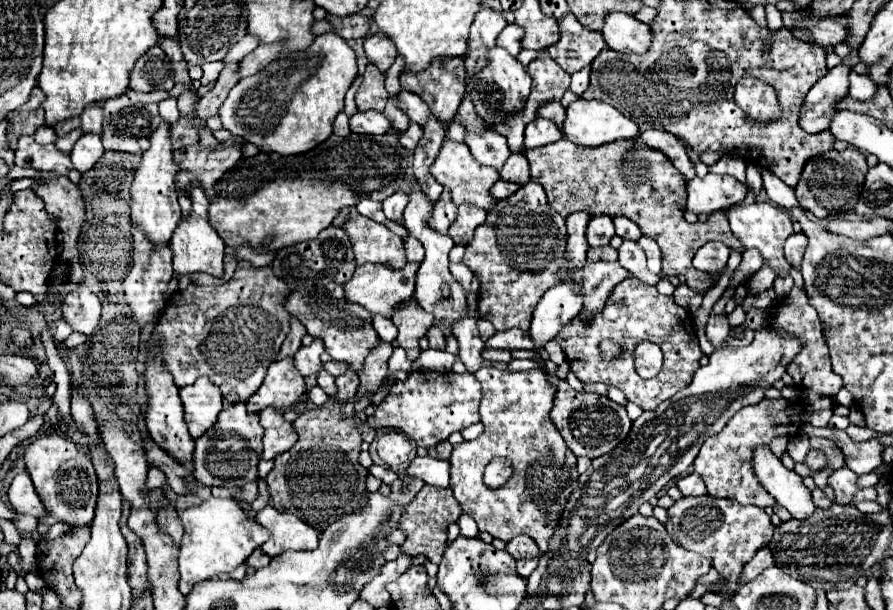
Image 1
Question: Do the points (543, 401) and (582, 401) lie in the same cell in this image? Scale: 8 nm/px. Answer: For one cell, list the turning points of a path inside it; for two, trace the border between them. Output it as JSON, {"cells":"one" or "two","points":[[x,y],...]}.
{"cells":"two","points":[[549,377],[548,381],[556,388],[550,419],[554,422],[554,427],[557,427],[562,439],[565,439],[565,441]]}

